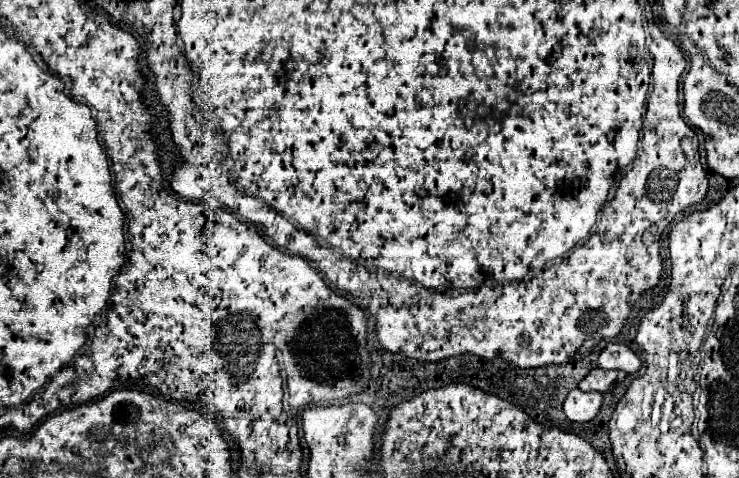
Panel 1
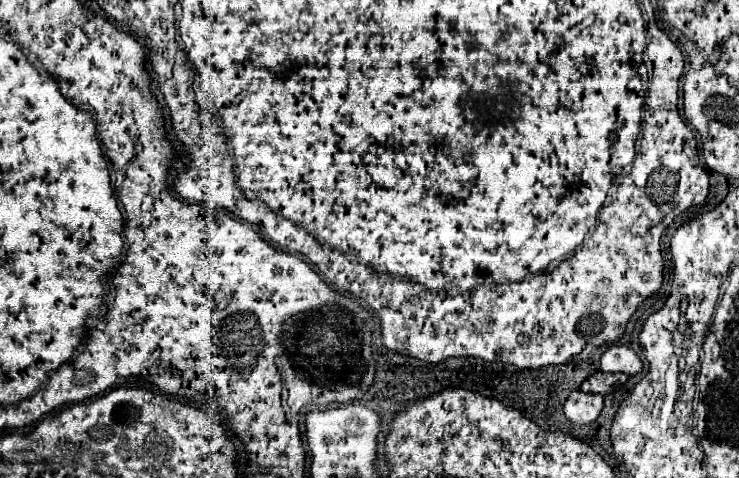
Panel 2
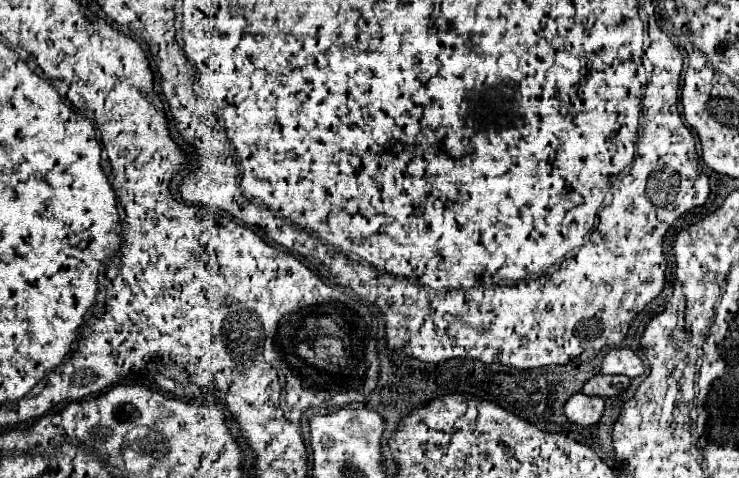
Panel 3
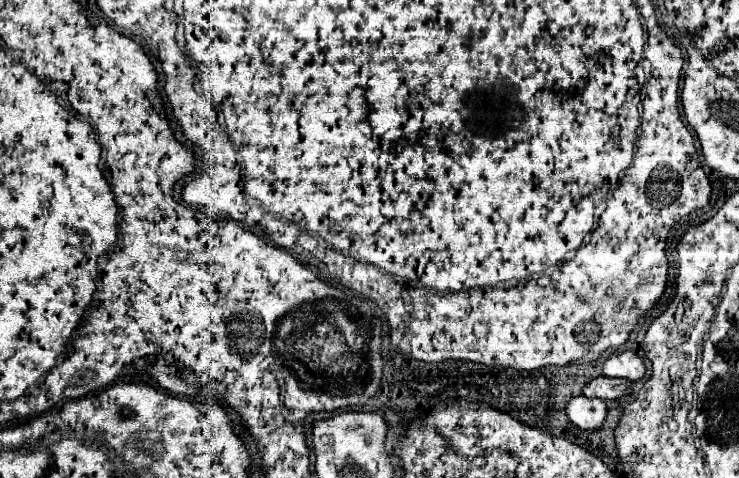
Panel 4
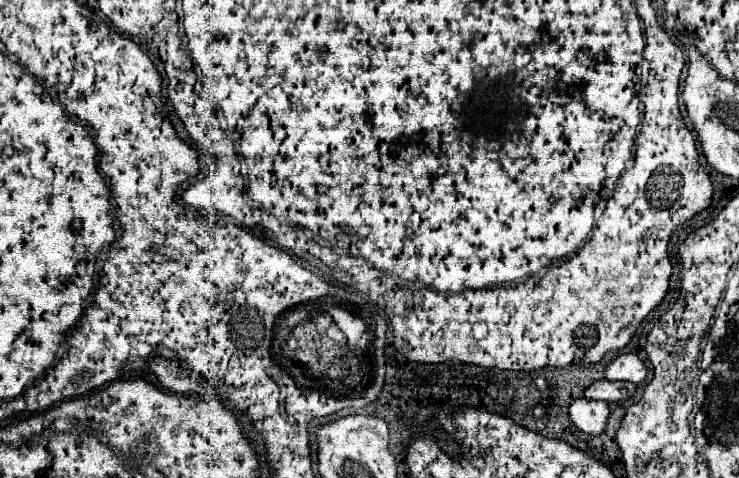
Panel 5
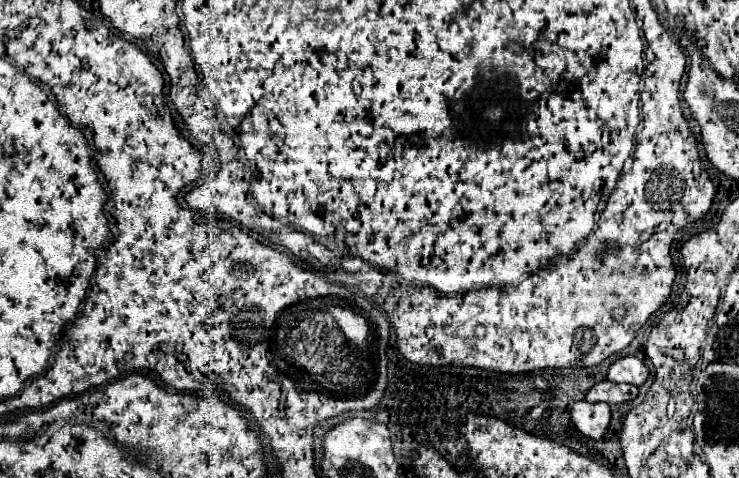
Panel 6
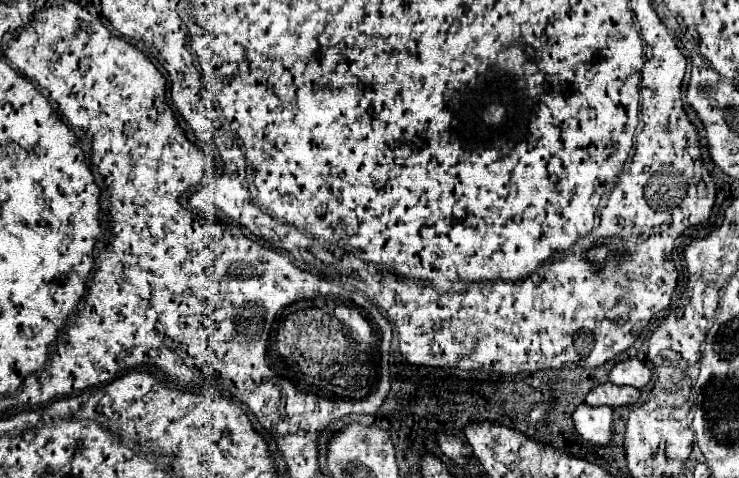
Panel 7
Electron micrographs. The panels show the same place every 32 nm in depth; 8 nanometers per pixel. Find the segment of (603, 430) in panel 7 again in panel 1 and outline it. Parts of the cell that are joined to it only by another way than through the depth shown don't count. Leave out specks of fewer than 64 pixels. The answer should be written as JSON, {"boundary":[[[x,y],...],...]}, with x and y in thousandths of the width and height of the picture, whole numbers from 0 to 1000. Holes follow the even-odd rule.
{"boundary":[[[774,816],[763,841],[763,866],[774,883],[798,883],[806,874],[815,849],[815,824],[812,820],[788,820]]]}

